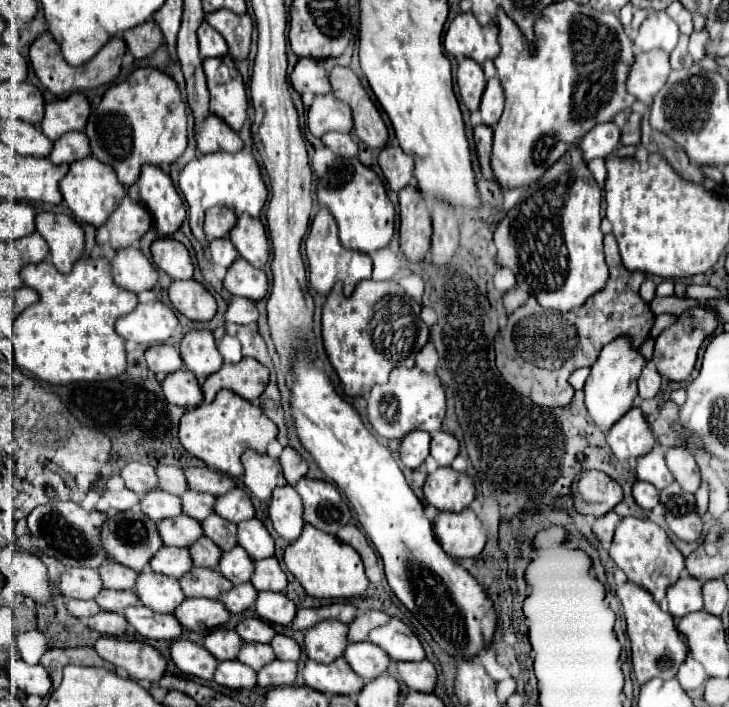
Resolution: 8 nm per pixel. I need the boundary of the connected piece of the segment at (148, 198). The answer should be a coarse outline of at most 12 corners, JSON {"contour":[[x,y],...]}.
{"contour":[[144,165],[128,196],[148,209],[158,235],[186,219],[186,207],[156,165]]}

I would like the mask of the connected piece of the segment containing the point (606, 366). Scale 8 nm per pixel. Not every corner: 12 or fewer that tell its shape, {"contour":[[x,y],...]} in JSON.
{"contour":[[626,337],[602,349],[584,385],[608,431],[634,405],[646,359]]}

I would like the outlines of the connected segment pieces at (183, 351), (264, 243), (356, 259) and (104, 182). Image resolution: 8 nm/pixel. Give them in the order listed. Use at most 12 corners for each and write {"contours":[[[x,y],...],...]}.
{"contours":[[[188,331],[180,343],[184,365],[200,383],[222,367],[212,333]],[[240,215],[230,231],[238,253],[262,269],[270,257],[260,219]],[[326,207],[306,237],[308,281],[328,295],[336,281],[350,297],[370,279],[372,259],[340,245]],[[74,161],[60,181],[80,221],[102,225],[126,195],[110,165]]]}

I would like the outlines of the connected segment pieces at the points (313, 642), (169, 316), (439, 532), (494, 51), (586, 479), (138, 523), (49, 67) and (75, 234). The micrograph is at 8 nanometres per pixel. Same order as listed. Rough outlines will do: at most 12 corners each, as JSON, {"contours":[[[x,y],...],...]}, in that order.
{"contours":[[[322,621],[306,631],[310,659],[330,663],[346,651],[346,623]],[[158,299],[116,321],[134,343],[166,343],[176,313]],[[468,507],[438,513],[434,533],[450,557],[478,557],[486,531]],[[452,19],[444,49],[482,65],[500,53],[498,27]],[[584,471],[578,501],[602,517],[622,501],[622,487],[602,471]],[[134,509],[108,517],[112,561],[142,571],[162,547],[158,525]],[[50,33],[30,45],[36,77],[58,97],[120,73],[124,39],[112,37],[80,67]],[[38,213],[36,231],[60,273],[84,253],[84,229],[70,215]]]}

